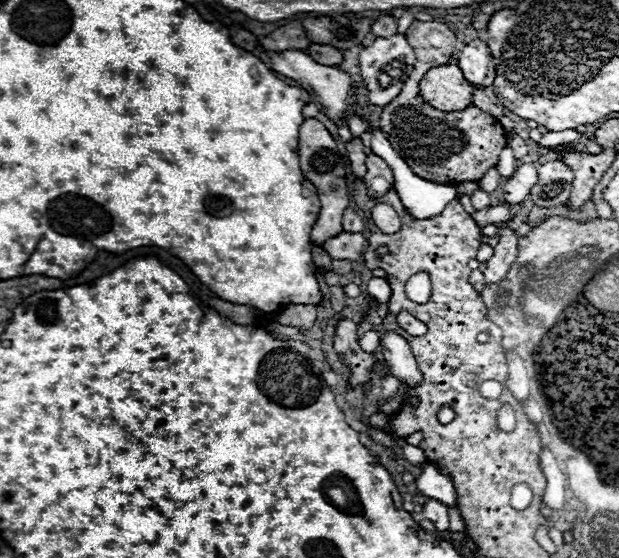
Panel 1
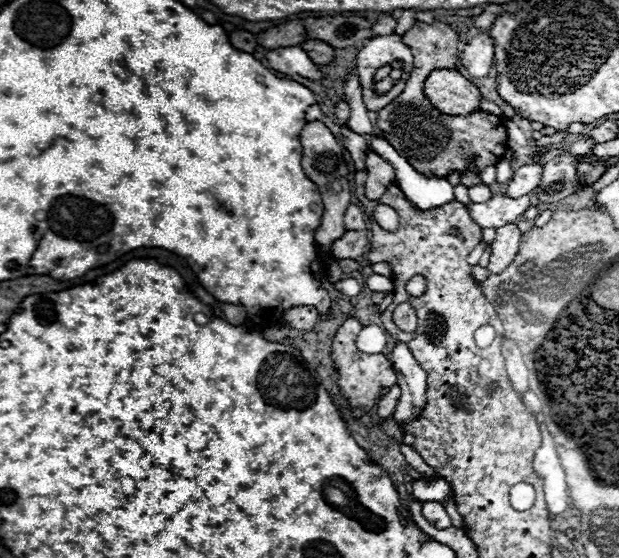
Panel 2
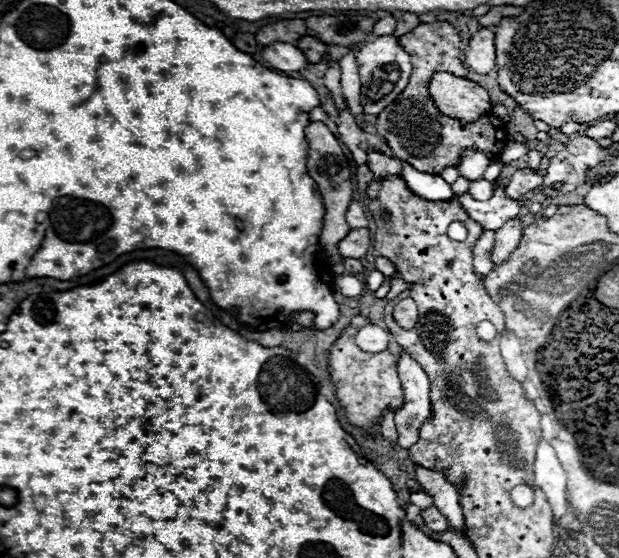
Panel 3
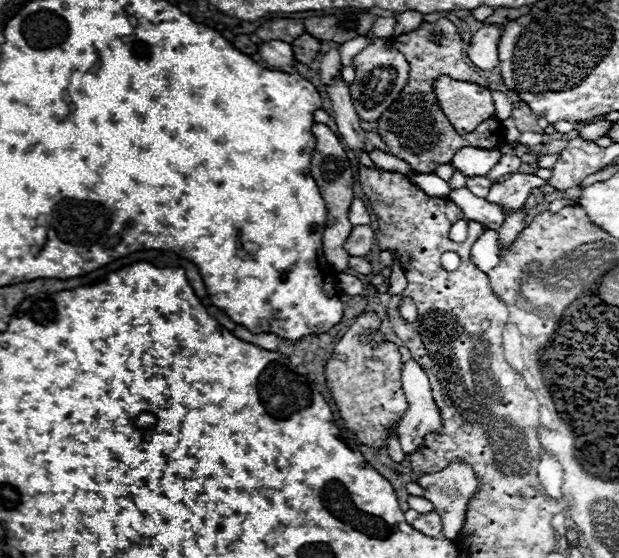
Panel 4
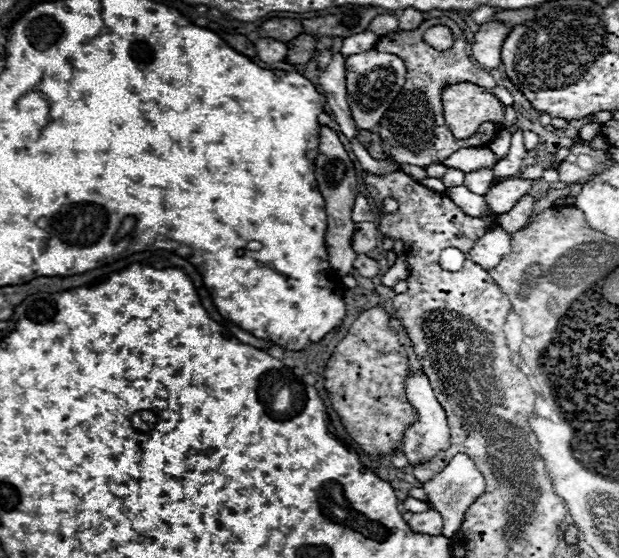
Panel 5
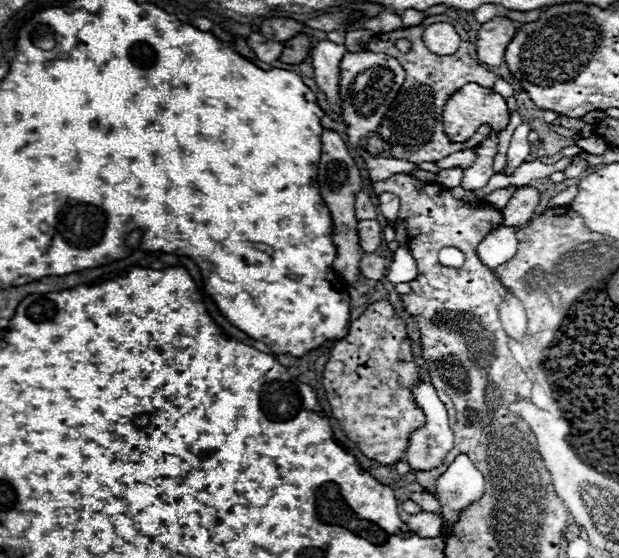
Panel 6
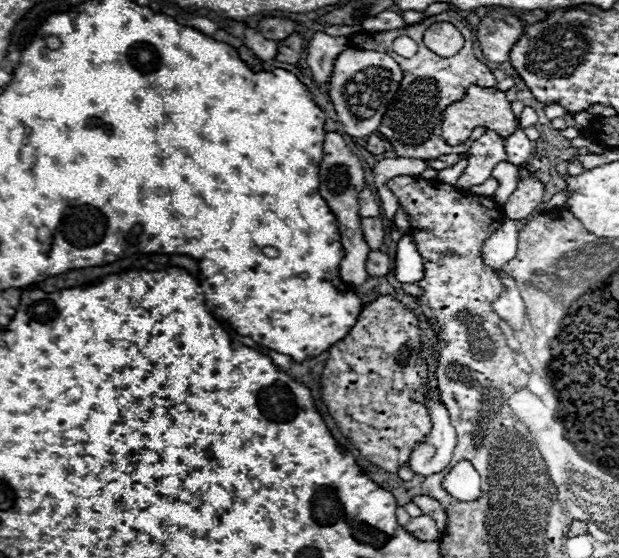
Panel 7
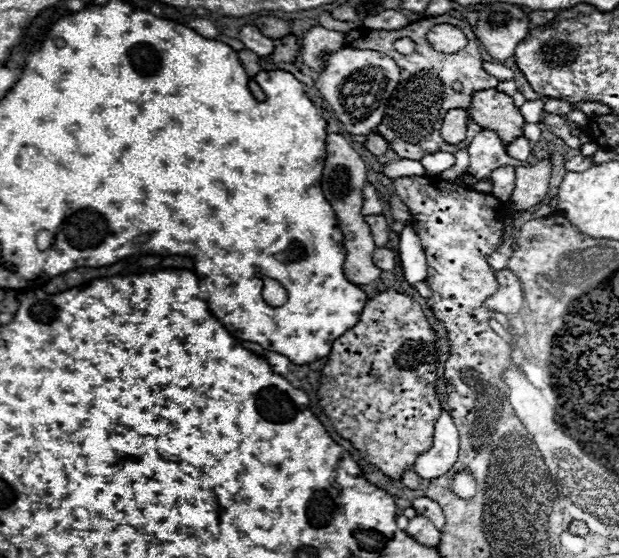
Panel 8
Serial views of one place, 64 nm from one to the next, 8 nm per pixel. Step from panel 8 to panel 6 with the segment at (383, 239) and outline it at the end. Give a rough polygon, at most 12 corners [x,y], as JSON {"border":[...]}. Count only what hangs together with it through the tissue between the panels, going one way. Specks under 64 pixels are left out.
{"border":[[360,220],[358,236],[364,252],[376,252],[382,226],[378,220]]}

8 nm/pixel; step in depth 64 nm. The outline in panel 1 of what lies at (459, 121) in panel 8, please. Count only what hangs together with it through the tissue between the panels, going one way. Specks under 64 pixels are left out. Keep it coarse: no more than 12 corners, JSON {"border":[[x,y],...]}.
{"border":[[456,64],[430,68],[422,98],[442,112],[472,106],[474,88]]}

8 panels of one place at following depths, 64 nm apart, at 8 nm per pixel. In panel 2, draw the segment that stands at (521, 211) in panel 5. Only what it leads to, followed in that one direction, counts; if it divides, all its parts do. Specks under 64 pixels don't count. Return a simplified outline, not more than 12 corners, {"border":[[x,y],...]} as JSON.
{"border":[[514,222],[496,230],[490,274],[514,260],[522,232]]}

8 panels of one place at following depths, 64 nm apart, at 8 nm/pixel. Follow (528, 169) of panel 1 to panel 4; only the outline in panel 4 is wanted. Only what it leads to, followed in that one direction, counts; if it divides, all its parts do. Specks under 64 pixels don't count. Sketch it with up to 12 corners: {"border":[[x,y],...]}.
{"border":[[512,174],[490,188],[486,200],[505,210],[523,208],[546,182]]}

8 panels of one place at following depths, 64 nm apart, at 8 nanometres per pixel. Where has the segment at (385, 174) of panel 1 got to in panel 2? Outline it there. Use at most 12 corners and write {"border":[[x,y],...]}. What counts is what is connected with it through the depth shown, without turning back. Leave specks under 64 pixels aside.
{"border":[[376,152],[366,156],[366,198],[378,200],[394,180],[394,166]]}

